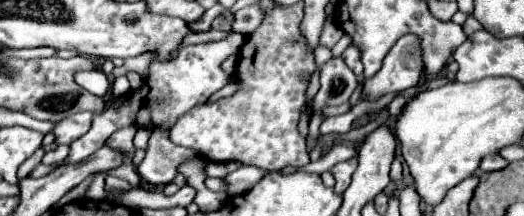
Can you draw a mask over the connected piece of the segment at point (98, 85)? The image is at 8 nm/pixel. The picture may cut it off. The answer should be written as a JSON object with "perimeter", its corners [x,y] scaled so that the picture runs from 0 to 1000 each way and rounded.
{"perimeter":[[[179,319],[179,329],[149,329],[145,338],[145,366],[141,366],[153,403],[160,403],[164,421],[187,440],[187,449],[198,449],[210,384],[202,366],[202,347],[191,329],[191,319]]]}

